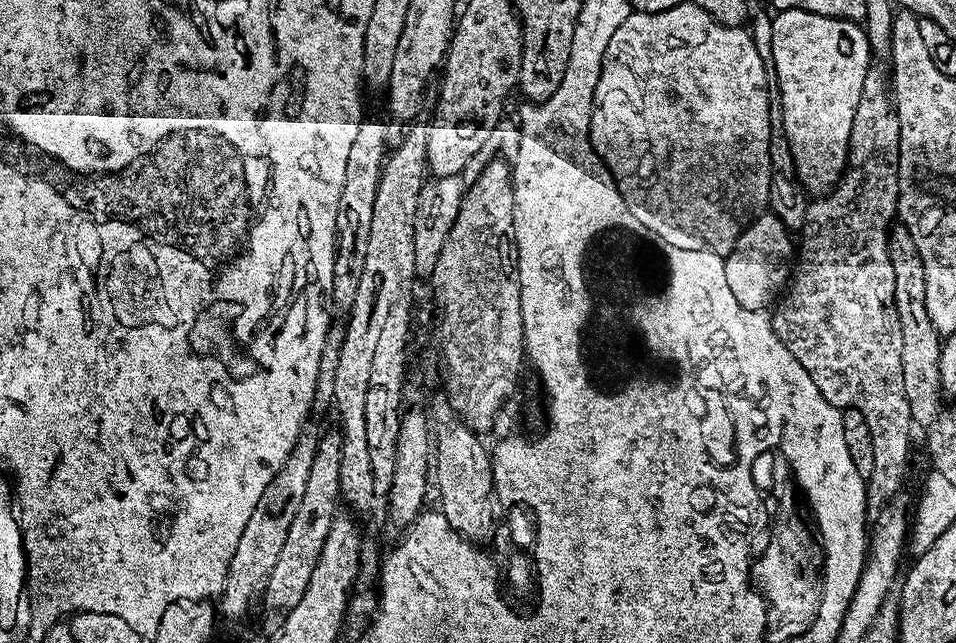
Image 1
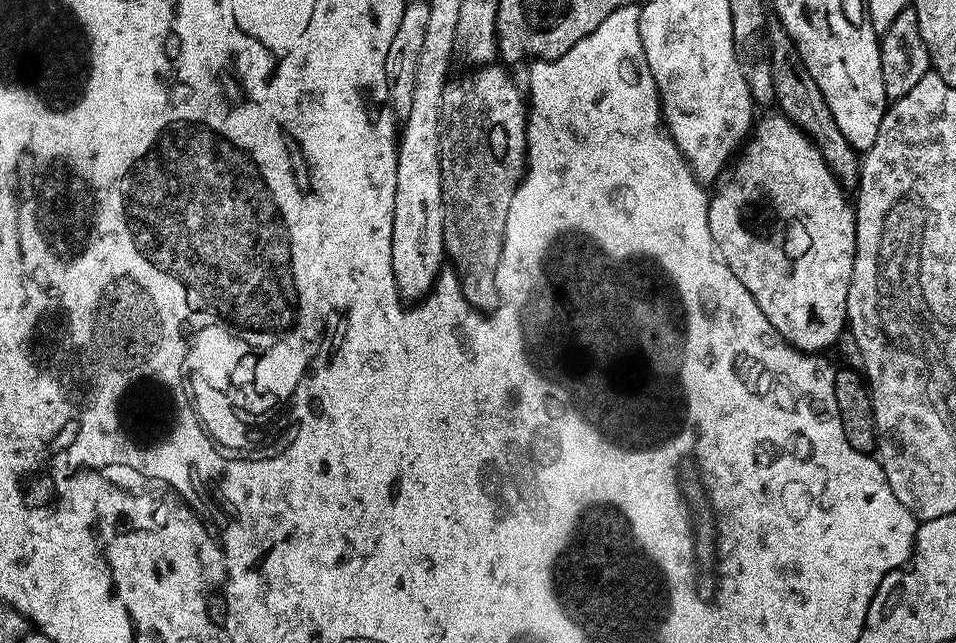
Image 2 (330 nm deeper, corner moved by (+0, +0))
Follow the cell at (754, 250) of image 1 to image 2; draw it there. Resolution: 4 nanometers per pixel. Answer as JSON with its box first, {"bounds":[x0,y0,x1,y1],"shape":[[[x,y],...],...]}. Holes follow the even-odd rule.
{"bounds":[708,114,856,354],"shape":[[[783,114],[776,116],[764,116],[755,121],[750,133],[750,139],[743,145],[742,151],[729,163],[724,173],[714,181],[714,187],[710,192],[708,201],[708,221],[710,222],[710,238],[714,238],[714,246],[721,258],[726,262],[726,266],[750,290],[750,298],[758,302],[758,310],[766,314],[766,322],[778,330],[778,334],[787,344],[797,348],[799,352],[811,352],[813,354],[823,353],[824,348],[828,348],[840,335],[845,335],[848,322],[848,311],[846,310],[846,294],[850,290],[850,274],[854,270],[854,258],[856,257],[856,209],[853,201],[848,200],[846,189],[836,175],[832,173],[832,168],[824,161],[822,154],[812,143],[807,132],[794,122],[788,120]]]}

